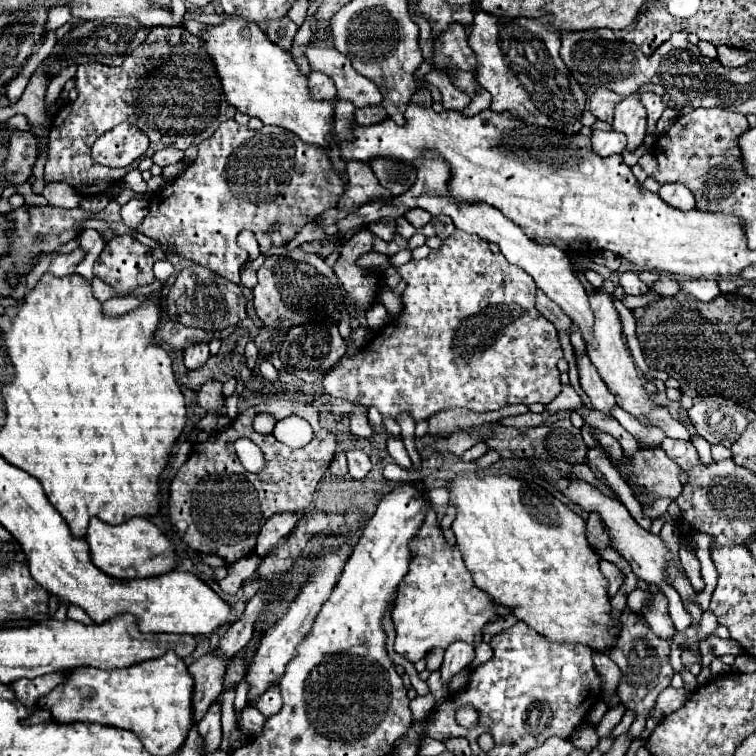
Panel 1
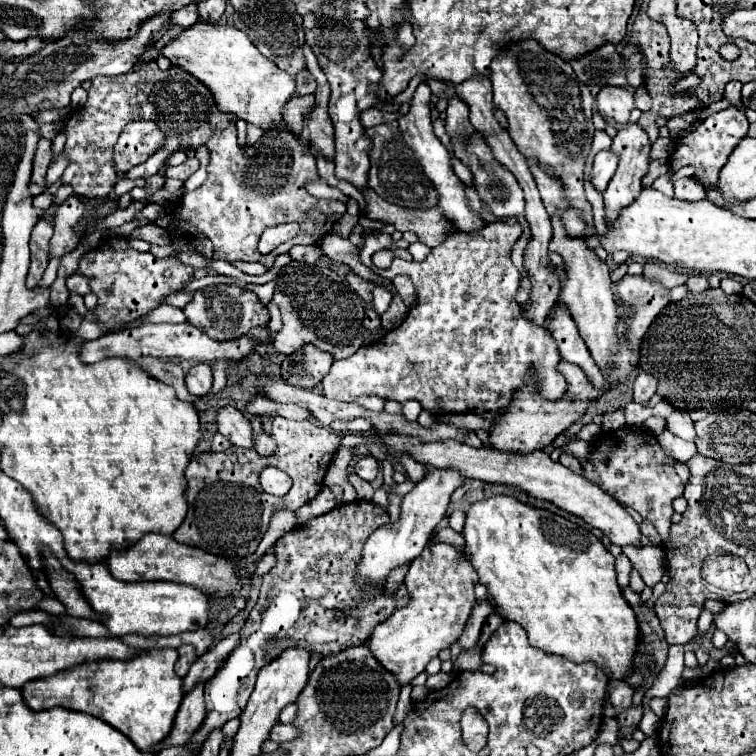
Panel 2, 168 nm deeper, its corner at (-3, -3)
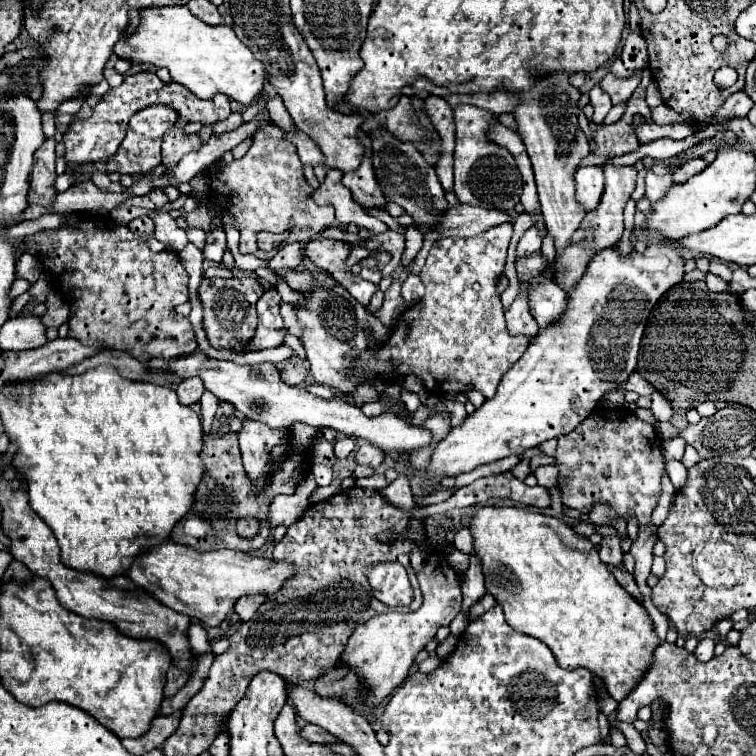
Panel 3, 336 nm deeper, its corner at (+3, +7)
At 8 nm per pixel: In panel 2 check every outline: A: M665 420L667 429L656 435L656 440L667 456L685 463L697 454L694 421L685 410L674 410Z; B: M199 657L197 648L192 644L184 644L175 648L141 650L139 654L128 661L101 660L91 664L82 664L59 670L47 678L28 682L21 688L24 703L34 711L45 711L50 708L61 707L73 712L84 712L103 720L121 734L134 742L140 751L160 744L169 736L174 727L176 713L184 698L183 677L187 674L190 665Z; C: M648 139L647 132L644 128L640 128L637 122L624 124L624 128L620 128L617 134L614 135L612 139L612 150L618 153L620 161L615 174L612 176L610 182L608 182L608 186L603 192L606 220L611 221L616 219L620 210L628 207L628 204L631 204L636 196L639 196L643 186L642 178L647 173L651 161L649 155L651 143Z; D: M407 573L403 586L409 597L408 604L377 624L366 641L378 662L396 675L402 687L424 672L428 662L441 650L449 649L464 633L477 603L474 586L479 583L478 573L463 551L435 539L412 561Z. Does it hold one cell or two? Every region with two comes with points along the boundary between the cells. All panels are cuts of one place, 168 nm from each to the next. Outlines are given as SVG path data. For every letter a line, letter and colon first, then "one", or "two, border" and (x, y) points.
A: two, border (667, 429), (684, 439), (694, 441)
B: two, border (177, 649), (178, 657), (175, 661), (174, 670), (182, 677)
C: one
D: one

